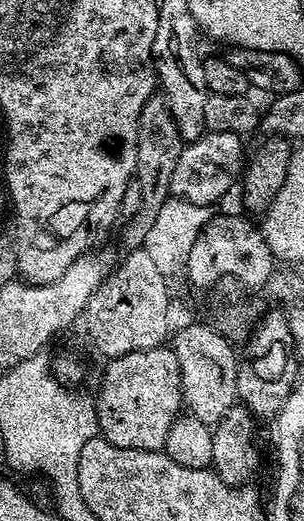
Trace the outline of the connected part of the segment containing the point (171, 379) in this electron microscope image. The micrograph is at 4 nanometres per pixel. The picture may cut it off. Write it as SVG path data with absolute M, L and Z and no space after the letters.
M171 346L155 347L111 360L104 371L100 392L94 395L99 434L115 447L164 451L170 429L184 407L182 373Z

